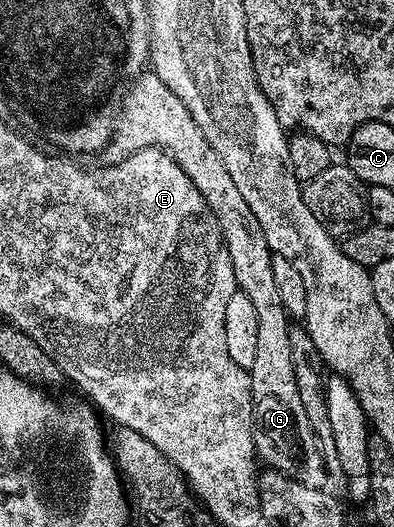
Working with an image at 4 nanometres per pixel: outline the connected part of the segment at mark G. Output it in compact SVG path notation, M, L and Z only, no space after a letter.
M147 69L142 73L134 76L133 82L130 84L131 92L123 99L123 107L121 103L121 110L117 115L117 122L113 127L113 134L111 142L106 144L105 151L107 151L107 159L111 161L118 161L128 155L134 153L134 151L140 151L143 147L157 147L160 151L165 151L167 154L173 157L173 161L177 161L177 165L181 165L181 169L191 181L193 185L197 185L197 189L203 197L207 199L209 209L215 215L217 225L221 229L223 234L223 240L225 241L225 249L229 249L229 261L233 261L233 273L235 274L235 286L238 290L245 293L245 297L249 297L249 301L253 301L253 309L257 313L257 353L253 356L253 365L249 368L249 374L251 376L251 418L254 422L255 428L253 429L253 437L255 438L255 450L258 458L263 459L267 462L268 468L280 471L283 475L287 475L291 479L301 481L305 485L310 487L322 487L326 488L327 484L327 471L329 471L329 465L323 459L323 454L319 448L319 439L313 433L313 425L309 423L307 416L305 415L305 408L301 405L301 396L297 389L297 377L294 376L294 363L293 357L290 353L289 335L292 324L289 322L289 316L287 311L284 309L281 301L281 294L278 292L277 284L273 277L273 261L272 250L268 243L265 241L265 233L261 233L261 225L257 225L257 217L253 217L253 209L249 209L249 205L245 205L245 197L241 197L241 193L237 190L237 185L233 181L233 177L229 177L229 169L225 169L225 161L221 161L221 157L217 157L217 149L213 149L213 145L205 137L205 133L201 133L201 129L197 125L197 121L193 121L193 117L189 113L189 109L185 109L185 105L181 101L181 97L177 97L177 93L173 93L173 89L169 89L169 85L165 85L165 81L161 81L161 77L155 75L154 70Z

